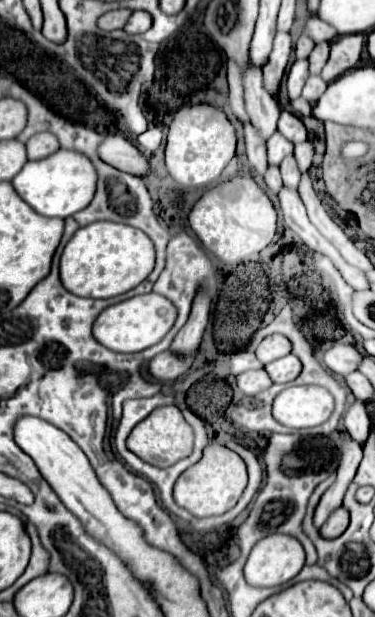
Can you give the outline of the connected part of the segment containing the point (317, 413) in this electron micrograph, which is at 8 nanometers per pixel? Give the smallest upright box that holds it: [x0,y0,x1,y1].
[272,385,334,429]

